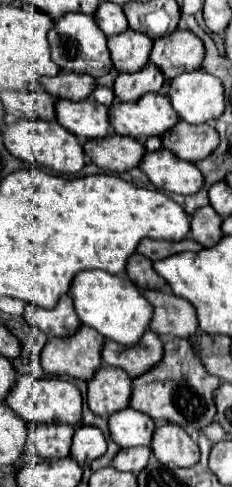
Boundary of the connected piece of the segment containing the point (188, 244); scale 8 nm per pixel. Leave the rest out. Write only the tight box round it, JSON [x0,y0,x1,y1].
[137,238,201,262]

